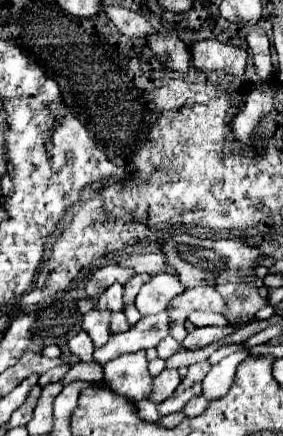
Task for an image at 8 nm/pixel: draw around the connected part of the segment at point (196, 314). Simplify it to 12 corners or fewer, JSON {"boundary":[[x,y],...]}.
{"boundary":[[193,311],[189,315],[195,327],[225,327],[227,319],[221,313]]}

